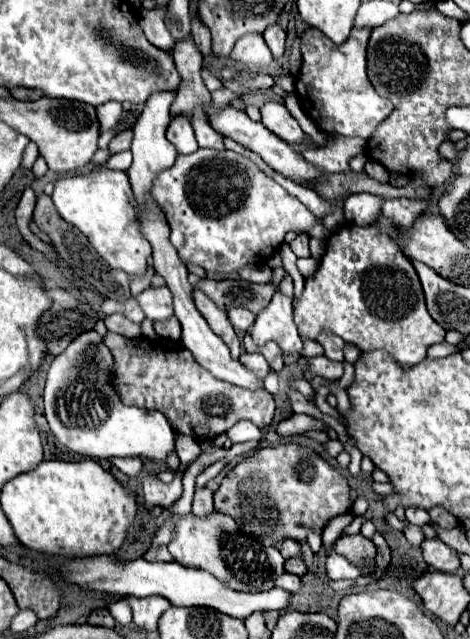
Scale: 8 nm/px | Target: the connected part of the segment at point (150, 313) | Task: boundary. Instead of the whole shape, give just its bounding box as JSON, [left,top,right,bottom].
[137,286,173,320]

